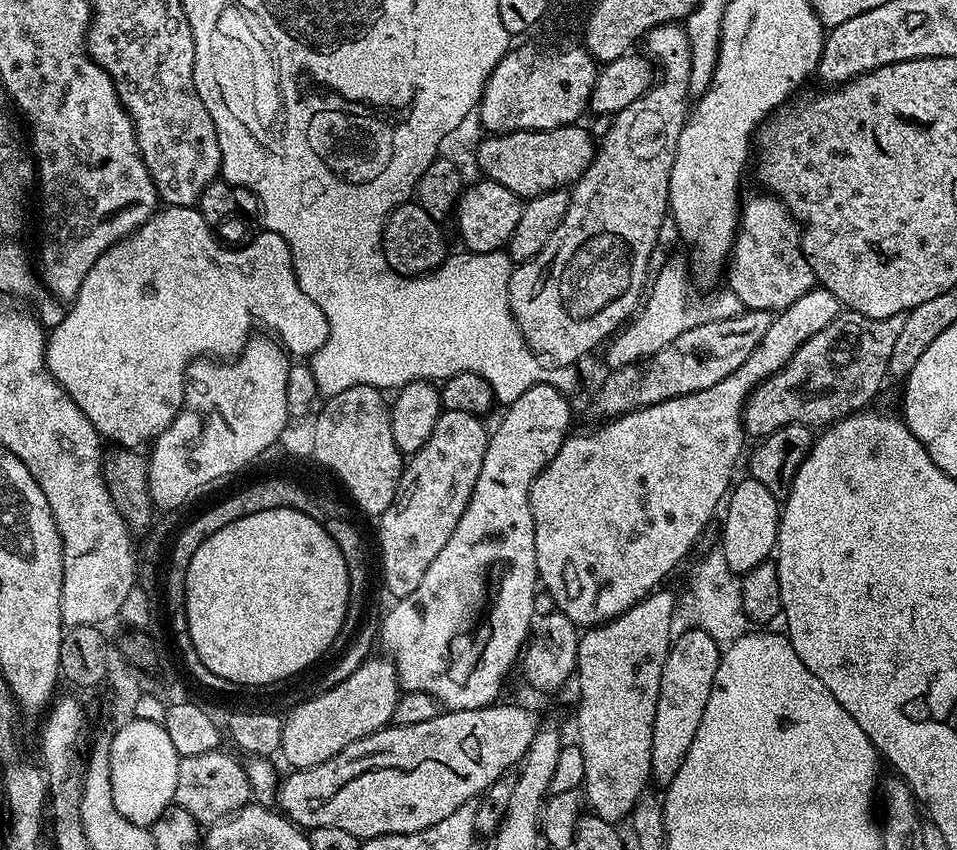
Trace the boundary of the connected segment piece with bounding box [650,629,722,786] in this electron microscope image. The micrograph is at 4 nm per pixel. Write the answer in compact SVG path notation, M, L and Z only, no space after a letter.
M704 629L686 630L681 637L673 639L660 675L658 706L654 710L654 742L650 746L652 780L661 786L674 782L674 774L678 774L682 762L686 762L686 754L690 754L690 742L694 742L694 734L698 734L721 655L721 645Z

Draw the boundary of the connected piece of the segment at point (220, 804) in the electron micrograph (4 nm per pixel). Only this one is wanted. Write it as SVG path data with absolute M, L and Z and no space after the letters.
M224 750L180 757L175 803L196 819L197 824L217 824L218 821L233 816L239 808L246 807L252 799L252 787L245 765L239 764L234 757L227 756Z

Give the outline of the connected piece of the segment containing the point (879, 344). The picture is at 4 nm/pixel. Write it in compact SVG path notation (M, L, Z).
M851 310L841 311L840 315L830 322L830 326L822 326L814 338L802 342L802 346L768 380L763 380L748 396L744 404L744 430L749 437L763 438L770 435L776 428L787 424L807 424L809 426L827 426L837 420L845 420L861 410L867 409L868 404L880 392L884 379L889 379L888 363L894 354L894 342L904 325L903 315L890 318L868 318L861 312Z

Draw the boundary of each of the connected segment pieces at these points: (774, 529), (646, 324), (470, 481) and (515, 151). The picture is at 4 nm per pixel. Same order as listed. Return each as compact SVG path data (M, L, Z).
M744 478L739 484L740 481L726 497L726 507L723 509L724 529L720 532L718 549L726 556L730 570L743 574L754 570L754 566L765 563L775 553L782 504L777 493L764 486L762 482Z
M669 255L666 266L662 266L662 270L654 273L638 311L623 325L619 335L607 345L609 348L604 360L608 363L609 369L635 364L653 356L658 350L670 346L674 338L678 338L678 334L686 334L686 330L694 330L694 326L725 320L745 311L743 302L733 292L721 290L717 296L703 296L692 285L692 276L688 273L689 261L685 257L684 261L682 257L676 255Z
M462 410L441 411L434 426L434 434L430 434L426 446L407 457L404 472L400 475L400 485L394 494L394 502L378 517L380 568L384 571L384 584L392 598L414 594L418 582L422 582L422 577L426 575L426 570L430 570L430 562L434 562L442 546L450 542L450 534L454 534L454 526L458 526L458 518L462 518L474 494L478 474L482 474L482 462L486 458L490 435L489 429L484 429L484 422L481 417L466 414Z
M574 123L545 132L485 135L476 150L478 166L487 179L506 186L506 190L521 198L567 189L588 169L594 155L594 136L587 127L580 127Z

